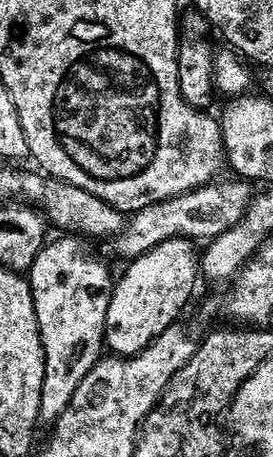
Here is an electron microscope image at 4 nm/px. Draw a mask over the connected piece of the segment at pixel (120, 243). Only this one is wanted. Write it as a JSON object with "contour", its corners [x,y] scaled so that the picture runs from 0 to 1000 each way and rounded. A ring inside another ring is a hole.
{"contour":[[[846,394],[733,405],[689,422],[520,453],[502,466],[480,468],[418,521],[429,558],[451,567],[516,562],[626,519],[681,519],[718,532],[758,532],[813,514],[813,505],[857,497],[857,488],[886,479],[930,429],[927,407],[905,394]]]}

